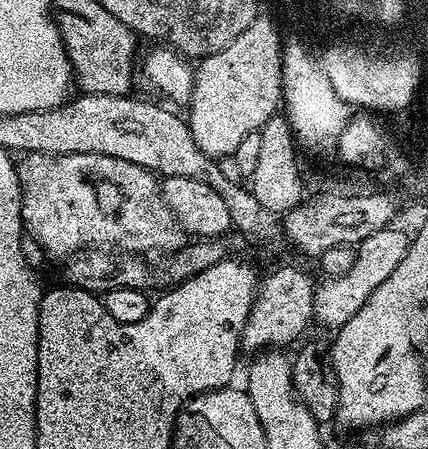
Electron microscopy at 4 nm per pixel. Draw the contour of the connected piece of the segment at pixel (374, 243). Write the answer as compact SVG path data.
M396 229L379 230L374 232L374 236L362 240L354 250L355 264L345 274L325 277L325 282L315 287L312 296L312 313L315 321L320 321L324 326L339 328L346 324L346 320L350 320L350 316L354 316L354 312L362 308L362 304L366 304L374 288L378 288L394 272L394 268L397 268L407 254L409 235L404 235Z

